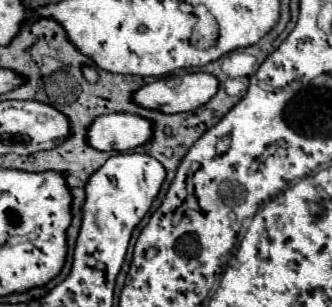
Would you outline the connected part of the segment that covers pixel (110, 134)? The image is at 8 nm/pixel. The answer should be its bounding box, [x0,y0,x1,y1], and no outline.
[87,114,153,152]

